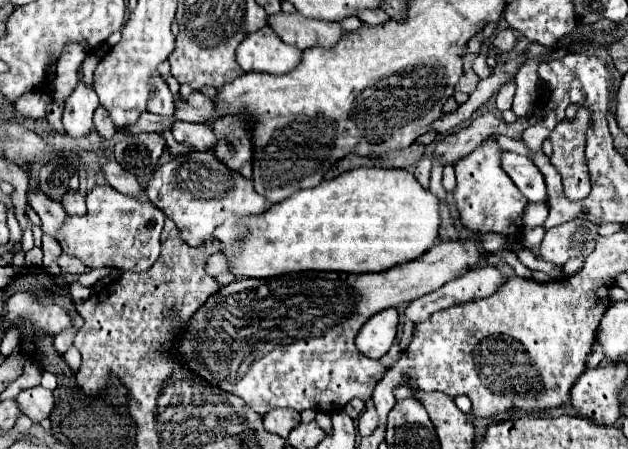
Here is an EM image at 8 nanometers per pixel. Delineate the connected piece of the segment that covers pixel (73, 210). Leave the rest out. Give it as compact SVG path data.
M68 191L62 197L62 205L64 205L64 209L66 209L68 215L84 215L86 213L84 197L78 191Z

